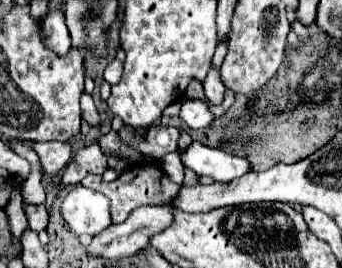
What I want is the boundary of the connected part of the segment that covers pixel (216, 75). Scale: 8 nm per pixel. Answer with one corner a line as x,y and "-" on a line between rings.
210,69
206,79
204,79
204,93
208,103
212,105
220,105
224,101
224,85
220,83
220,71
218,69

